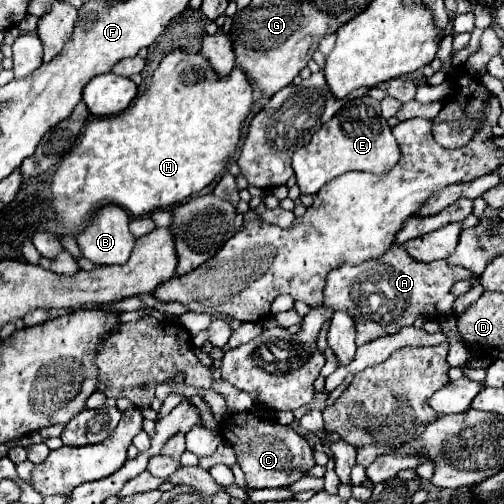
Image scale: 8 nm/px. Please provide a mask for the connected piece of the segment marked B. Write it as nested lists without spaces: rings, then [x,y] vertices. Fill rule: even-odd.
[[[116,204],[100,208],[88,226],[76,234],[76,242],[82,256],[98,266],[124,264],[134,248],[134,236],[128,230],[128,214],[116,208]]]

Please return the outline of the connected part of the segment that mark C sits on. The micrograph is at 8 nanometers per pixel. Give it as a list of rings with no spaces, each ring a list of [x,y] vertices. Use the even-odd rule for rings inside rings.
[[[238,412],[230,414],[224,420],[224,424],[220,424],[220,430],[224,440],[232,446],[236,460],[246,474],[248,488],[290,486],[292,482],[302,478],[308,468],[314,466],[312,448],[290,426],[282,426],[272,420],[260,420],[252,412]],[[230,422],[244,422],[244,424],[230,424]]]

